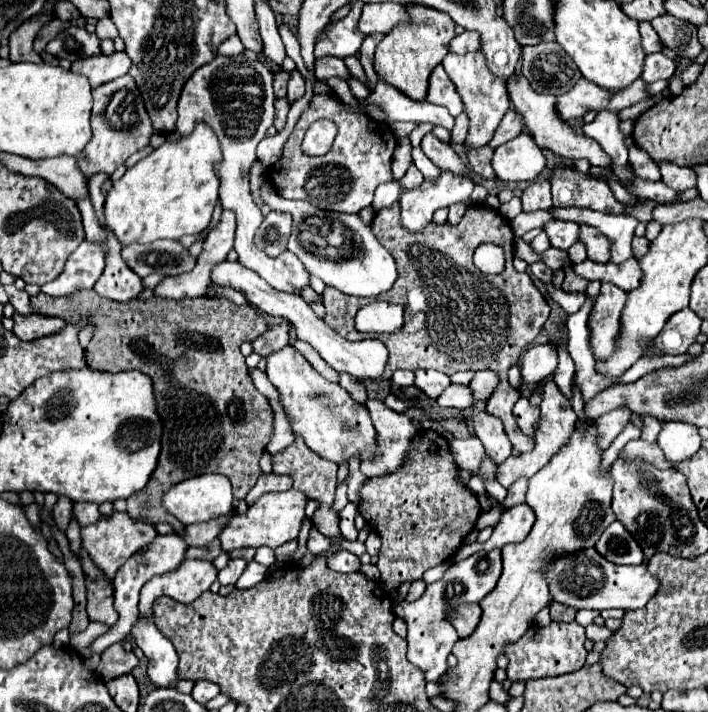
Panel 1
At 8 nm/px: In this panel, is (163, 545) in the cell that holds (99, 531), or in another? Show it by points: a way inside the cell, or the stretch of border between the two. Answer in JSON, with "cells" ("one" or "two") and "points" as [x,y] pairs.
{"cells":"two","points":[[111,581],[115,578],[116,572],[124,565],[124,562],[127,562],[134,554],[149,546],[154,541],[154,538],[159,535]]}

